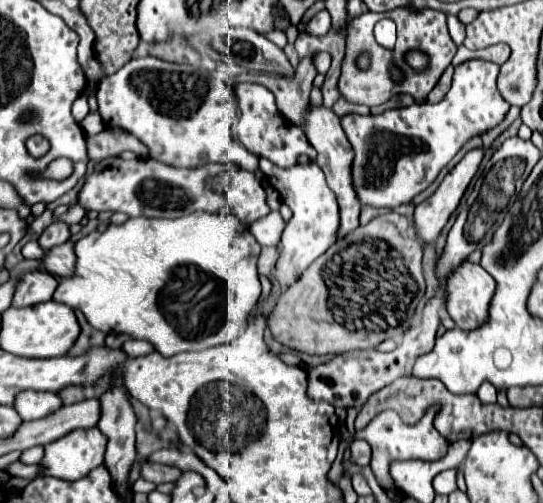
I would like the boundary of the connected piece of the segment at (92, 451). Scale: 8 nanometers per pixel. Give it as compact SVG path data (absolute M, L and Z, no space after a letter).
M98 427L76 429L44 445L44 457L38 465L44 467L44 475L76 481L104 463L104 451L106 437Z

